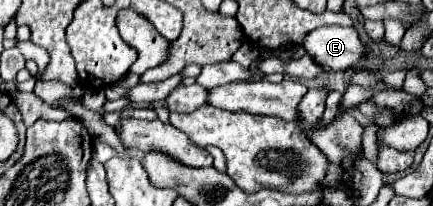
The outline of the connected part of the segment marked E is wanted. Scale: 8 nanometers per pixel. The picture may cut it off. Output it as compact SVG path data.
M318 27L310 31L302 41L304 51L322 65L328 73L344 71L348 65L358 63L364 55L364 47L354 27Z

